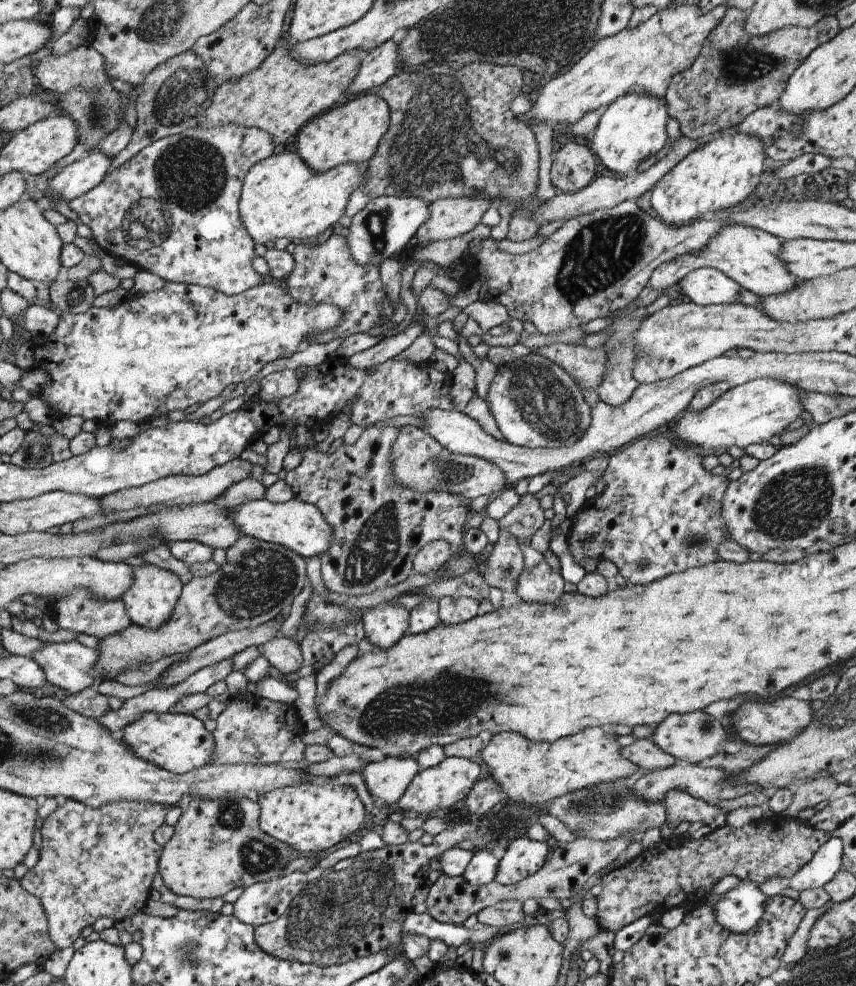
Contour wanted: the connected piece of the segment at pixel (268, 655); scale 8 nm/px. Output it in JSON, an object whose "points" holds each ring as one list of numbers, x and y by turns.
{"points":[[279,633,256,648,259,654,283,675,296,672,303,665,303,652,296,638,289,638]]}

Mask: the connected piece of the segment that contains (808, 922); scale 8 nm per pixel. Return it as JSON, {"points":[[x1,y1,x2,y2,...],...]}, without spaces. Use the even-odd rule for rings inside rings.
{"points":[[831,900,824,906,806,910,799,927,786,945,784,954,782,955,781,964,796,964,800,959,804,959,811,955,811,952,806,950,809,946,808,939,810,929,814,926,815,920,822,916,830,906,832,906]]}

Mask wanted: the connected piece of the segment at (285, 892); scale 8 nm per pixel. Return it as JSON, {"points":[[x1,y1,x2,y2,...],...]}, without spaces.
{"points":[[294,871,265,883,246,887,233,904,233,915,253,927,273,923,288,910,292,899,308,884,306,873]]}

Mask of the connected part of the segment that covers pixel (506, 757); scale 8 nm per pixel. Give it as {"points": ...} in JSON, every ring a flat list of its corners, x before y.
{"points":[[584,728,551,743,534,742,521,734,504,731,493,735,489,744,481,750,478,760,485,769,484,774,489,774,499,784,512,804,528,804,534,808,584,787,637,777,639,766,626,760,621,748,617,736,604,728]]}

